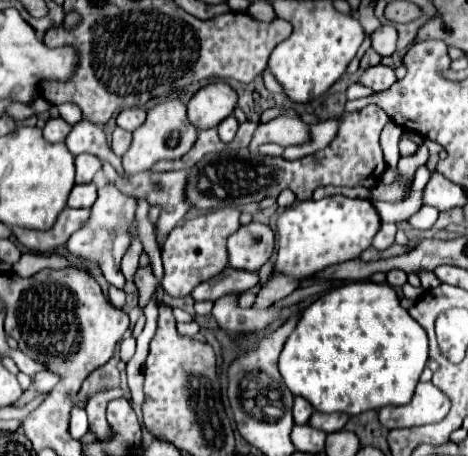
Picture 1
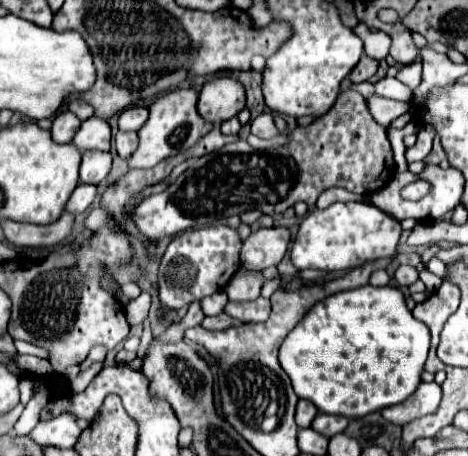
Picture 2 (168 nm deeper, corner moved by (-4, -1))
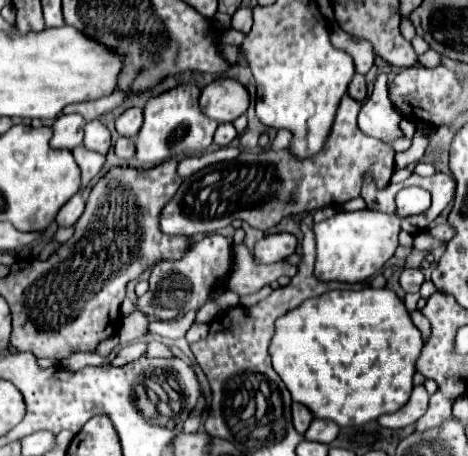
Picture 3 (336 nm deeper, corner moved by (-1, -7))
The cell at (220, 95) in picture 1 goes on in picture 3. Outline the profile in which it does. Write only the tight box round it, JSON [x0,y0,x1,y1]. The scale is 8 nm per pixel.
[200,78,250,122]

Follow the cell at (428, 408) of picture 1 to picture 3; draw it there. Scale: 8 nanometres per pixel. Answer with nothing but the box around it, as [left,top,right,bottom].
[378,386,428,428]

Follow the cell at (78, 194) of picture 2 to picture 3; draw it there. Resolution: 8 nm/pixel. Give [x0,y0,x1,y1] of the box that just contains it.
[56,194,84,226]

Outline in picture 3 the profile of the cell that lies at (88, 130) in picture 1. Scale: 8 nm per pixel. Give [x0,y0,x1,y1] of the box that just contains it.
[84,120,110,154]

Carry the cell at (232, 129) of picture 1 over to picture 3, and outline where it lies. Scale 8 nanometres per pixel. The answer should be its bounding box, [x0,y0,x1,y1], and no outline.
[214,124,238,146]

